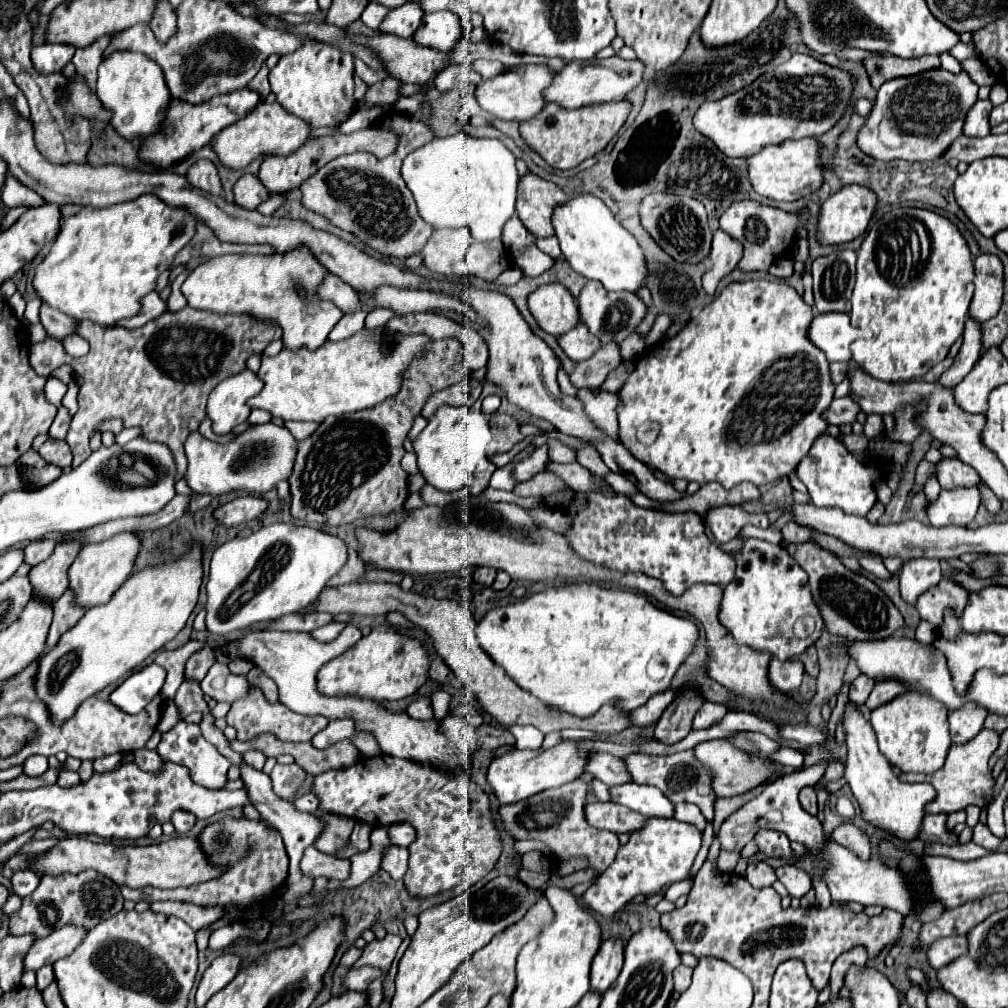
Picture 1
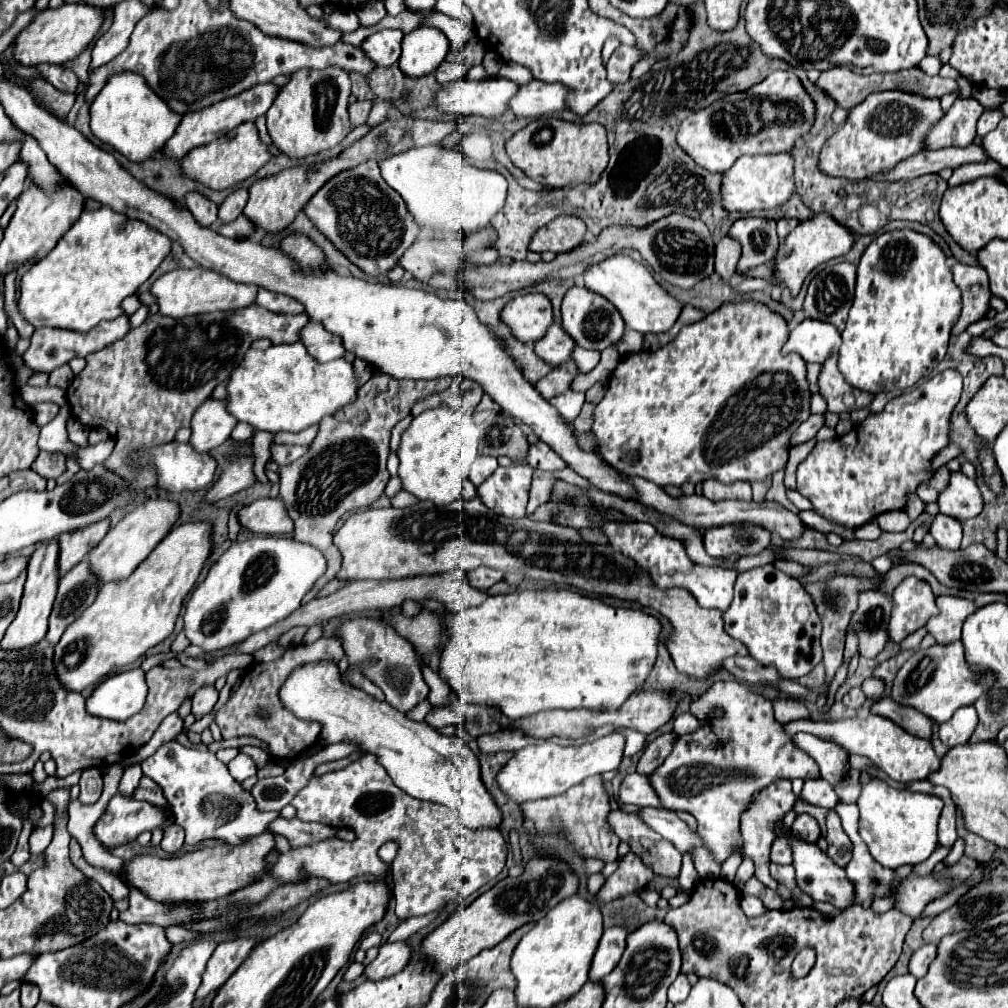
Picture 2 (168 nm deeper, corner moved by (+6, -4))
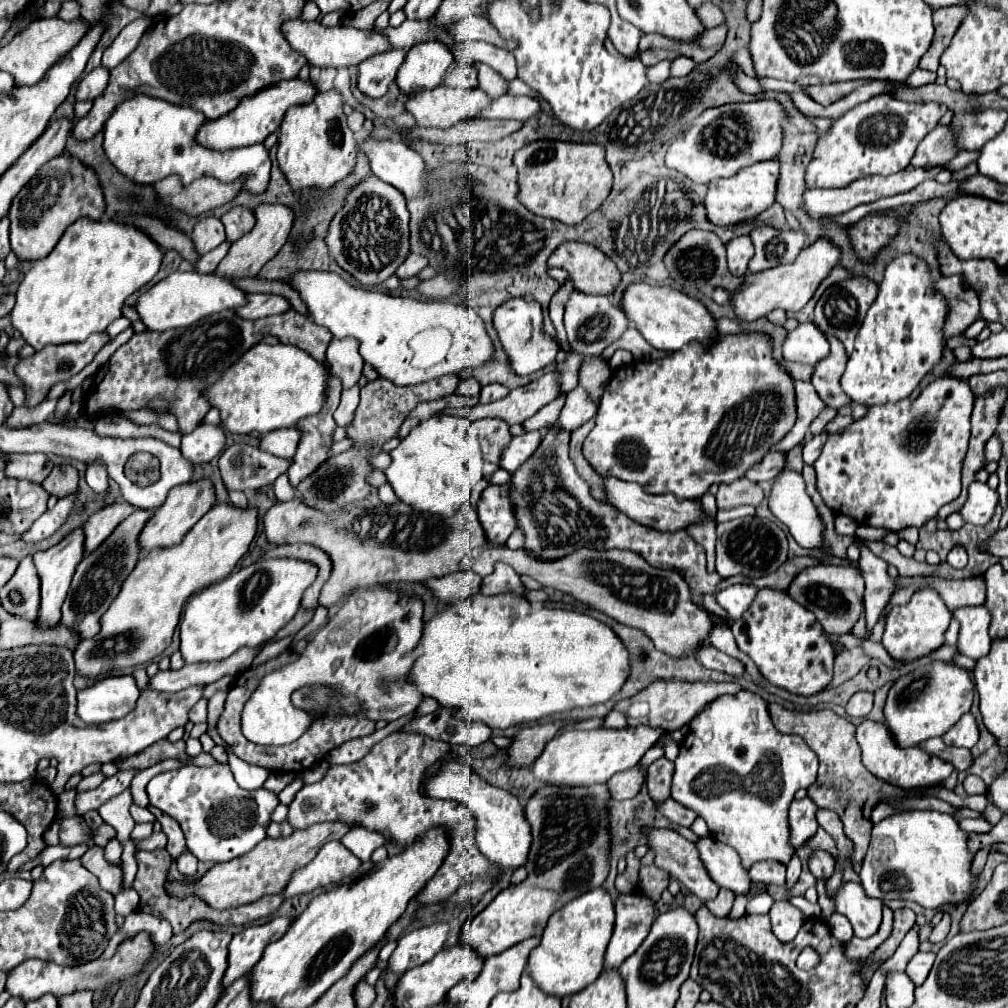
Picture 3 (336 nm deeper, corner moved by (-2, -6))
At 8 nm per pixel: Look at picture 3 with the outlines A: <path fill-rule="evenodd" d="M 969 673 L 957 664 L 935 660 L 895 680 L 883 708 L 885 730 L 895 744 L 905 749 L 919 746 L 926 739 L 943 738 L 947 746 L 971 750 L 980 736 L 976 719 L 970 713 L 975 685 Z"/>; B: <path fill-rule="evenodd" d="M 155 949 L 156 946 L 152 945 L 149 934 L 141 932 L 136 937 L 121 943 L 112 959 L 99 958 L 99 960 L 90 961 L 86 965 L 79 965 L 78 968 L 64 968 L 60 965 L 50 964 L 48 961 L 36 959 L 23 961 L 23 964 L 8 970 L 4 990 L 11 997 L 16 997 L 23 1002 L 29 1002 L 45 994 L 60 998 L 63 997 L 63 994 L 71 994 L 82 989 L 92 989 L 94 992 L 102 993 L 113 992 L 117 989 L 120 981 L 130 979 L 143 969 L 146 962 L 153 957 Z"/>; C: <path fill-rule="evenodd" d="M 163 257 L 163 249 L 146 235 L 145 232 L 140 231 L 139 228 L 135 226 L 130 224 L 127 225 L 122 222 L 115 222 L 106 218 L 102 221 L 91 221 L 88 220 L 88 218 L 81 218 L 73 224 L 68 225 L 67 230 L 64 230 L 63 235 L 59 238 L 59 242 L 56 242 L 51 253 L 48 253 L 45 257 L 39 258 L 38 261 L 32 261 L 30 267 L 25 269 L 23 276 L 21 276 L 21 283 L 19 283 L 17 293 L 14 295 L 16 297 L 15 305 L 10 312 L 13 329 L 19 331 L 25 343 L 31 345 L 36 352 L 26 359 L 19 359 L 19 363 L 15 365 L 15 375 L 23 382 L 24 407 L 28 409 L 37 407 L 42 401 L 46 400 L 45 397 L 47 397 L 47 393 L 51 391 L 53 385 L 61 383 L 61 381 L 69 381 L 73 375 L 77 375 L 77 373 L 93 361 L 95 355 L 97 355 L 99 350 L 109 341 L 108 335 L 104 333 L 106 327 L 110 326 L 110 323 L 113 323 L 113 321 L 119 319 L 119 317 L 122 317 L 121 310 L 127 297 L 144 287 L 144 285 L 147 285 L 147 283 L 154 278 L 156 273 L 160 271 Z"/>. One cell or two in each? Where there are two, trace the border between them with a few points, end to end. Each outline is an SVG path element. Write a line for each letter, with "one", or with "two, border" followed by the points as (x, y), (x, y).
A: two, border (969, 712), (965, 712), (942, 737)
B: one
C: two, border (103, 332), (93, 332), (84, 340), (73, 343), (51, 344), (36, 352)

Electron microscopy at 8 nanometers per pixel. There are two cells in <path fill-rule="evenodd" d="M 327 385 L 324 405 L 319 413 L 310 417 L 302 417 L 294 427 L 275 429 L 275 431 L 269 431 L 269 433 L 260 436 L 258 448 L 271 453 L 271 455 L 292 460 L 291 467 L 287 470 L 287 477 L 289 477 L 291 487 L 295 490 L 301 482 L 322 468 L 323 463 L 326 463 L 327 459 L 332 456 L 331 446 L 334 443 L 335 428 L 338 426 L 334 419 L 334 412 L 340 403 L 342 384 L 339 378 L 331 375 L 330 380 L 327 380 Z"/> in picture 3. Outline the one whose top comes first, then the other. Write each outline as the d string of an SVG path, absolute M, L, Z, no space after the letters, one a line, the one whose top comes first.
M330 376L330 380L327 380L327 391L324 398L324 405L319 413L311 415L310 417L302 417L300 422L295 424L294 428L299 431L300 438L297 444L296 453L292 458L292 464L289 470L287 470L287 477L289 477L289 483L291 487L297 490L298 485L305 481L311 474L322 468L323 463L327 462L327 459L331 458L331 446L334 443L334 431L337 428L336 421L334 419L334 412L340 403L340 396L342 394L342 384L339 378Z
M294 427L275 429L261 434L258 448L281 458L292 460L297 450L300 433Z

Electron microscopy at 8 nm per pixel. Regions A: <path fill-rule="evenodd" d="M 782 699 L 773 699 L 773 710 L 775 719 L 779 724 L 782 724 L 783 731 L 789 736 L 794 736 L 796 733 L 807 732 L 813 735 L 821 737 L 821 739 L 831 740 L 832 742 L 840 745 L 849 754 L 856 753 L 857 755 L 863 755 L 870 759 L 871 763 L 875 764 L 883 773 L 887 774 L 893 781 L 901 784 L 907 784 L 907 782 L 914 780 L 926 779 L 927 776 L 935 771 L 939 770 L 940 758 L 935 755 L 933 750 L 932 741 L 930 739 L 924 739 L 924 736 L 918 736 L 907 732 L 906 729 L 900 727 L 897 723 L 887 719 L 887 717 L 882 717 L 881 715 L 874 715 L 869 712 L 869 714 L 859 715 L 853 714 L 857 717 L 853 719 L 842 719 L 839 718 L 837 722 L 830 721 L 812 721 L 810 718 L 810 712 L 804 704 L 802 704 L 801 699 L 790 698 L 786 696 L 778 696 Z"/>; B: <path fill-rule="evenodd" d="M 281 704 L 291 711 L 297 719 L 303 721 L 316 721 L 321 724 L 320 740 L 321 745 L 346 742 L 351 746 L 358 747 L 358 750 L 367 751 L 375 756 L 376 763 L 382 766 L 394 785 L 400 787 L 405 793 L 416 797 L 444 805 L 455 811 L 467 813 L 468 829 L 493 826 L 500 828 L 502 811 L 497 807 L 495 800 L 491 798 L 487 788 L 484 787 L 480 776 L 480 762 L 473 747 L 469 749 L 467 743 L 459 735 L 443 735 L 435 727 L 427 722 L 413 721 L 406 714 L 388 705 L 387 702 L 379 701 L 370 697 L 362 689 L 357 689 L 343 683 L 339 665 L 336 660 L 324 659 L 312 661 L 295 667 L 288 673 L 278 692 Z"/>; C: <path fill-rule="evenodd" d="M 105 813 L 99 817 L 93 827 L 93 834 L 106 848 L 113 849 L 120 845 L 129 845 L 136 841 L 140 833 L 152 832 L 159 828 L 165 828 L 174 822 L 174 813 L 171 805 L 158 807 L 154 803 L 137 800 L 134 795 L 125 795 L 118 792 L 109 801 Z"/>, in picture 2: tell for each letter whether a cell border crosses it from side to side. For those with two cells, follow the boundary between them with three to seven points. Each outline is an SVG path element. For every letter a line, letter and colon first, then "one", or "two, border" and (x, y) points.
A: two, border (809, 718), (797, 718), (781, 723)
B: one
C: one

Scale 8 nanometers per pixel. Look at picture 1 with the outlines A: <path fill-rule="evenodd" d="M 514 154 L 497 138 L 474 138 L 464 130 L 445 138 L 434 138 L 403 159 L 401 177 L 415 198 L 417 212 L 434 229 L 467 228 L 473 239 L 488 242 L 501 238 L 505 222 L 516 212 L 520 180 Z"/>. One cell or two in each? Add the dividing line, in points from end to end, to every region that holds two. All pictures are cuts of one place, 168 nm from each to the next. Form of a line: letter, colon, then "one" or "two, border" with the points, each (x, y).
A: one

